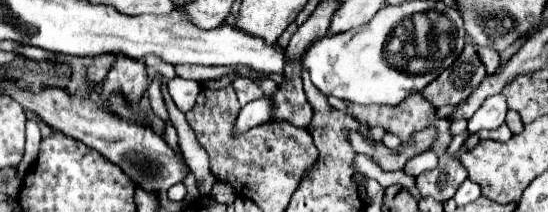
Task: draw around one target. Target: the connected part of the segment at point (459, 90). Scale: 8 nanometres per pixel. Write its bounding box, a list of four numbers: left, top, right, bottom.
[422,39,486,107]

